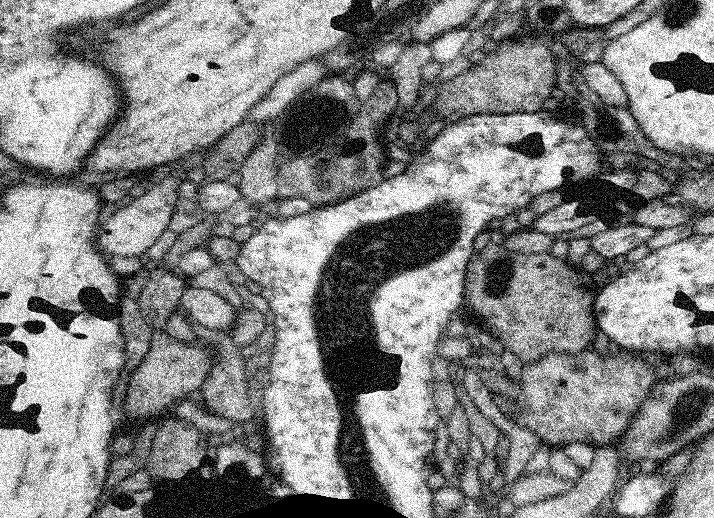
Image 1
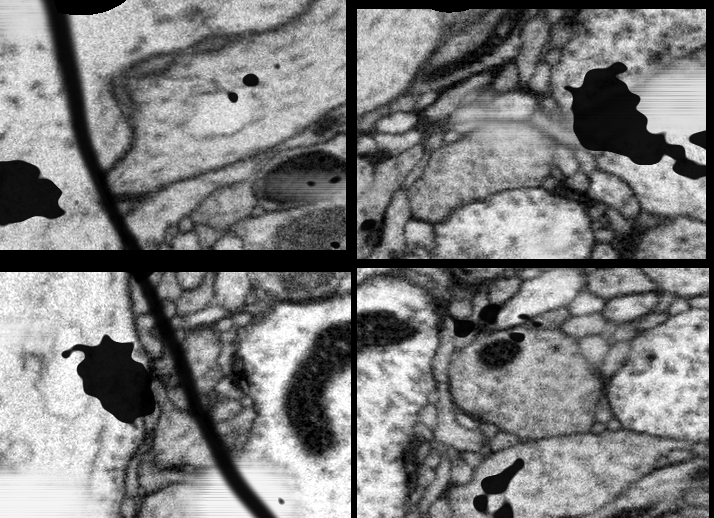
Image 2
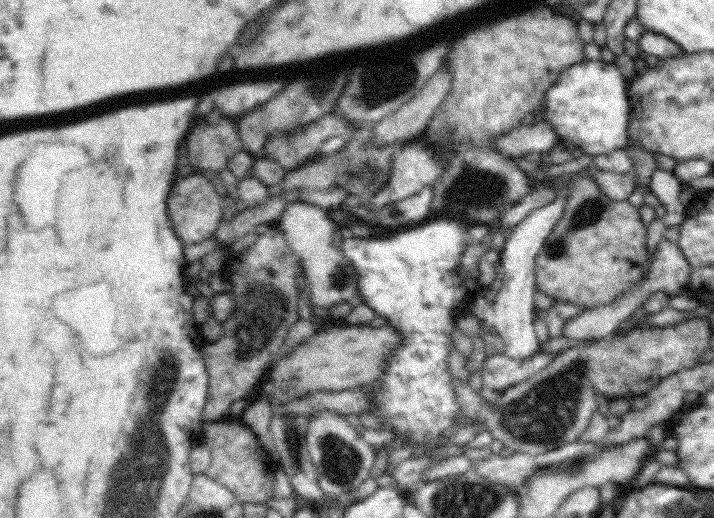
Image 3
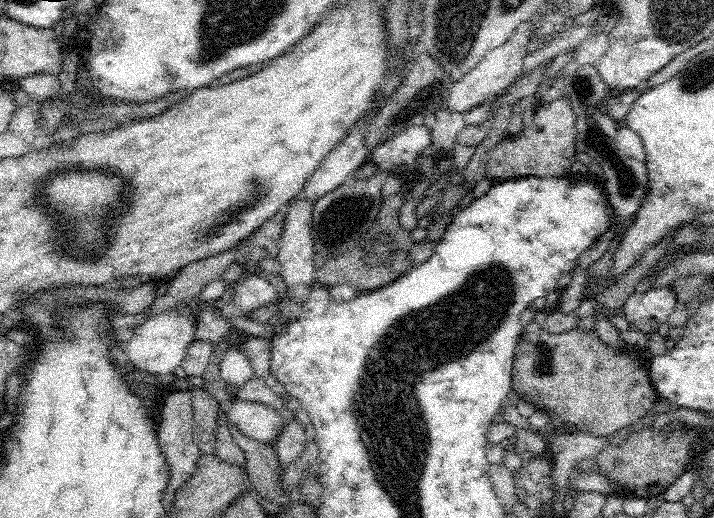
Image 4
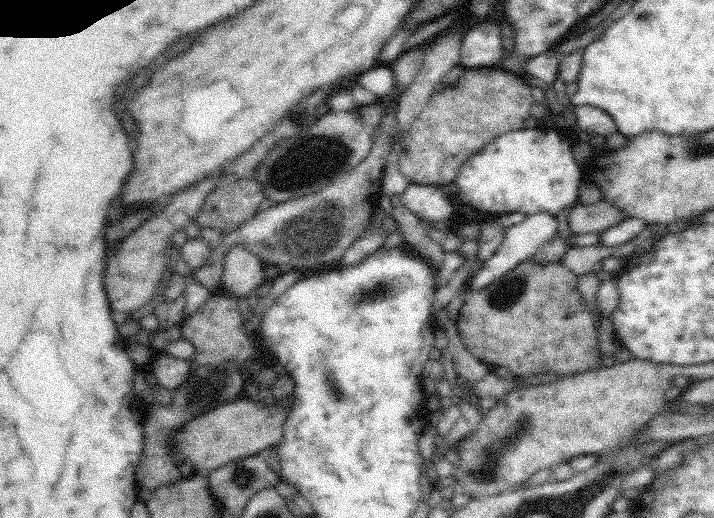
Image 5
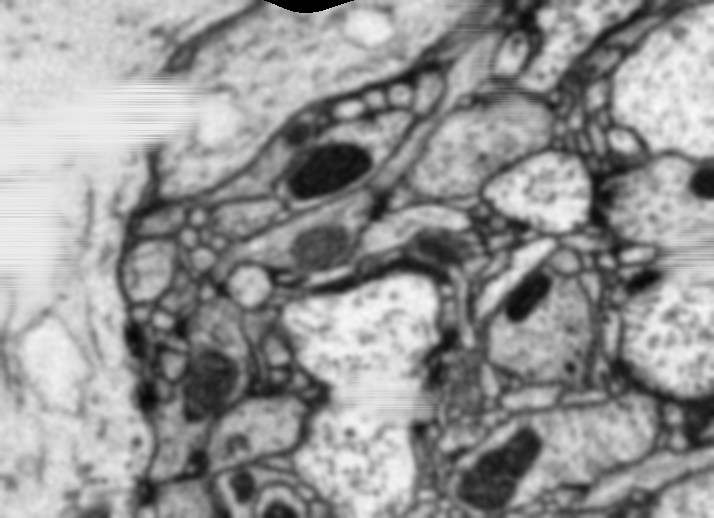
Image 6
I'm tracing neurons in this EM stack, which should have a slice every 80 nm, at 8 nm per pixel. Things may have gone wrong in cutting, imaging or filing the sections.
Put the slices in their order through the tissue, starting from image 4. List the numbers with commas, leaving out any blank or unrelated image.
4, 1, 2, 5, 6, 3

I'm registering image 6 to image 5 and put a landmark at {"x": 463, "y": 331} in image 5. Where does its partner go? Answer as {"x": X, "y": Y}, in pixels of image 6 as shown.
{"x": 479, "y": 343}

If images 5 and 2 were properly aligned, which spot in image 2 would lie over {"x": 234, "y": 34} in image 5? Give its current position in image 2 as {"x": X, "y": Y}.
{"x": 274, "y": 41}

